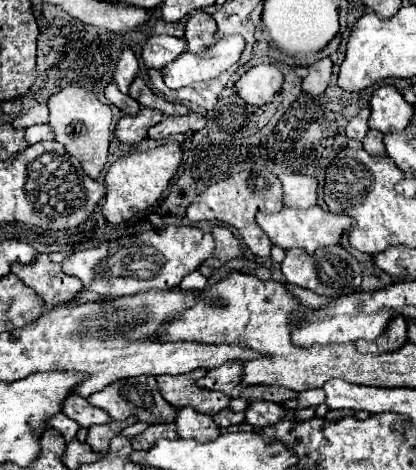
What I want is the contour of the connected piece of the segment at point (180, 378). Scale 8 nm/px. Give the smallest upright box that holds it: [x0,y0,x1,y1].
[156,368,230,416]

